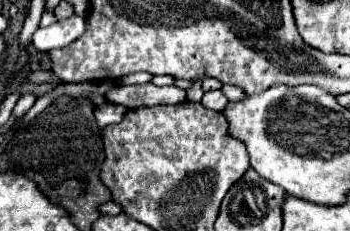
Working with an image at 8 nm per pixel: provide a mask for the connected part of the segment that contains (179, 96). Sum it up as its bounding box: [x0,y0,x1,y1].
[105,82,186,109]

